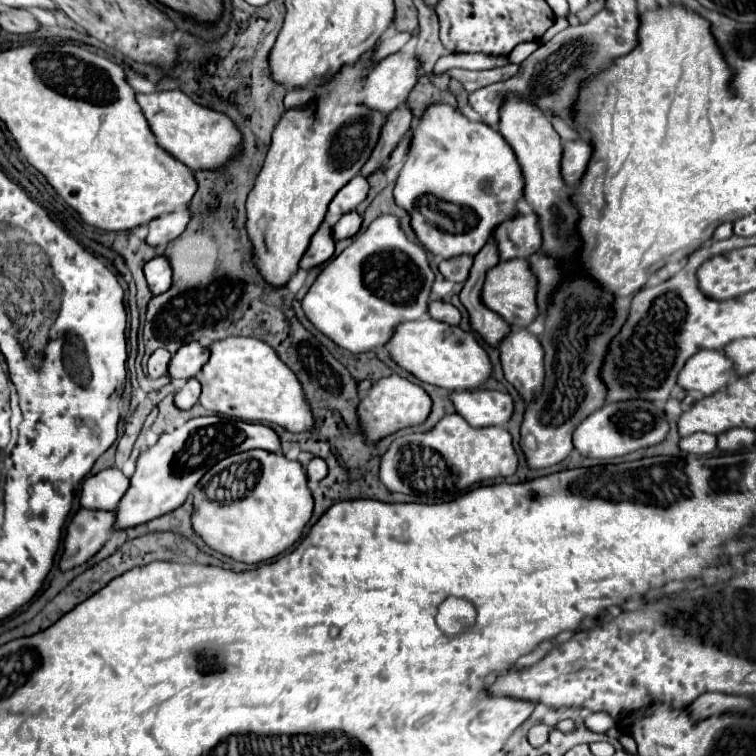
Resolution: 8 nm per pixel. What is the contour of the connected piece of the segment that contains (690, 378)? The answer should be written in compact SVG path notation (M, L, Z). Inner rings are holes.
M700 351L688 359L678 377L678 387L686 391L700 391L704 397L724 389L736 375L732 361L722 351Z

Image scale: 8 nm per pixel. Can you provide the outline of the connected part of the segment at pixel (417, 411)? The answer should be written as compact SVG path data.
M390 375L372 385L370 393L366 397L362 397L356 413L358 413L360 429L366 437L366 441L370 445L376 445L376 441L392 435L400 429L422 425L426 421L426 417L430 415L430 407L432 407L432 401L420 385L416 385L408 379L402 379L398 375Z

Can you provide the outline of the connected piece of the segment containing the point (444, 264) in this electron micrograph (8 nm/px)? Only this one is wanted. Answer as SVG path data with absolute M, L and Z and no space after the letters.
M456 257L448 261L440 261L438 271L444 275L444 279L452 283L464 283L468 279L470 267L472 267L472 257Z

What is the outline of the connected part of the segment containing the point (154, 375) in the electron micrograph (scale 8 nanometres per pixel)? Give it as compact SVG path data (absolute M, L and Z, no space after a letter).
M156 349L152 353L152 357L148 359L148 377L150 379L158 379L158 377L166 375L170 359L172 359L172 355L166 349Z

